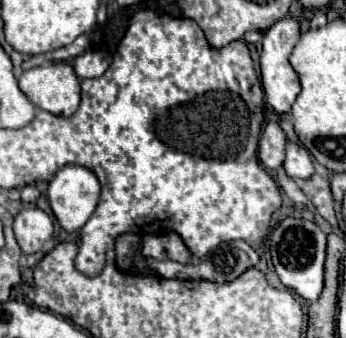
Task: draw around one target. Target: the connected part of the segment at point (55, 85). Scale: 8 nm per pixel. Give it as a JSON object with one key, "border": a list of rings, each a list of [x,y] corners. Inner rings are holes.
{"border":[[[70,63],[28,69],[18,83],[30,101],[48,113],[68,117],[80,105],[80,79]]]}

